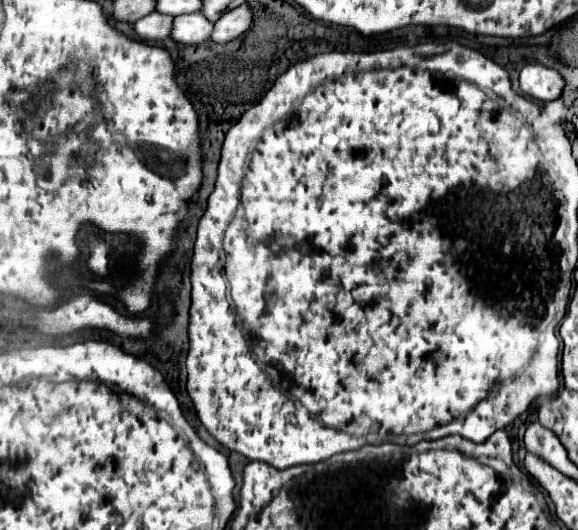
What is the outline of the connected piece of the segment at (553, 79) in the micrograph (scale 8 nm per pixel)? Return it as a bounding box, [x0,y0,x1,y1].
[520,64,562,102]

